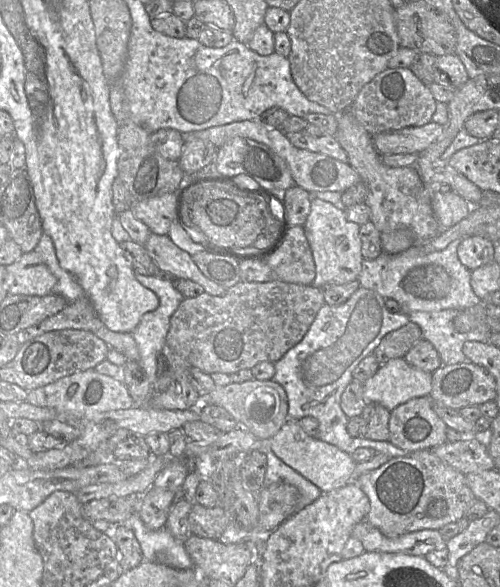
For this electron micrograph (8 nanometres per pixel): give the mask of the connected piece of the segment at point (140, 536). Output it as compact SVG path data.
M139 512L133 513L121 523L132 529L143 554L143 560L156 561L159 554L169 557L169 564L177 569L190 569L194 561L188 554L185 545L175 538L166 526L158 530L148 528L142 521Z

